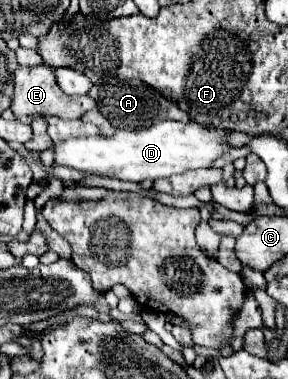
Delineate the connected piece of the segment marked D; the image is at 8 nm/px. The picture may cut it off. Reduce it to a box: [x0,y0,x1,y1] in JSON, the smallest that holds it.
[55,120,233,182]

